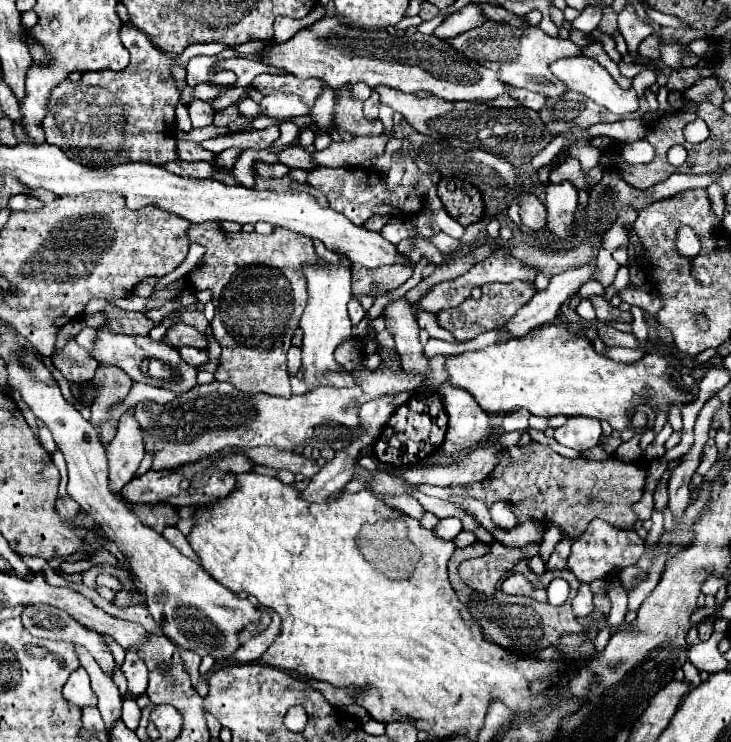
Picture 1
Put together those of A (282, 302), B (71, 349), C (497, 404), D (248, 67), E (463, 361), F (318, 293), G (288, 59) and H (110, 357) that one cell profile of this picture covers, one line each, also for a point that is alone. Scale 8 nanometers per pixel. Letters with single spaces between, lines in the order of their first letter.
A
B
C E
D
F
G
H

